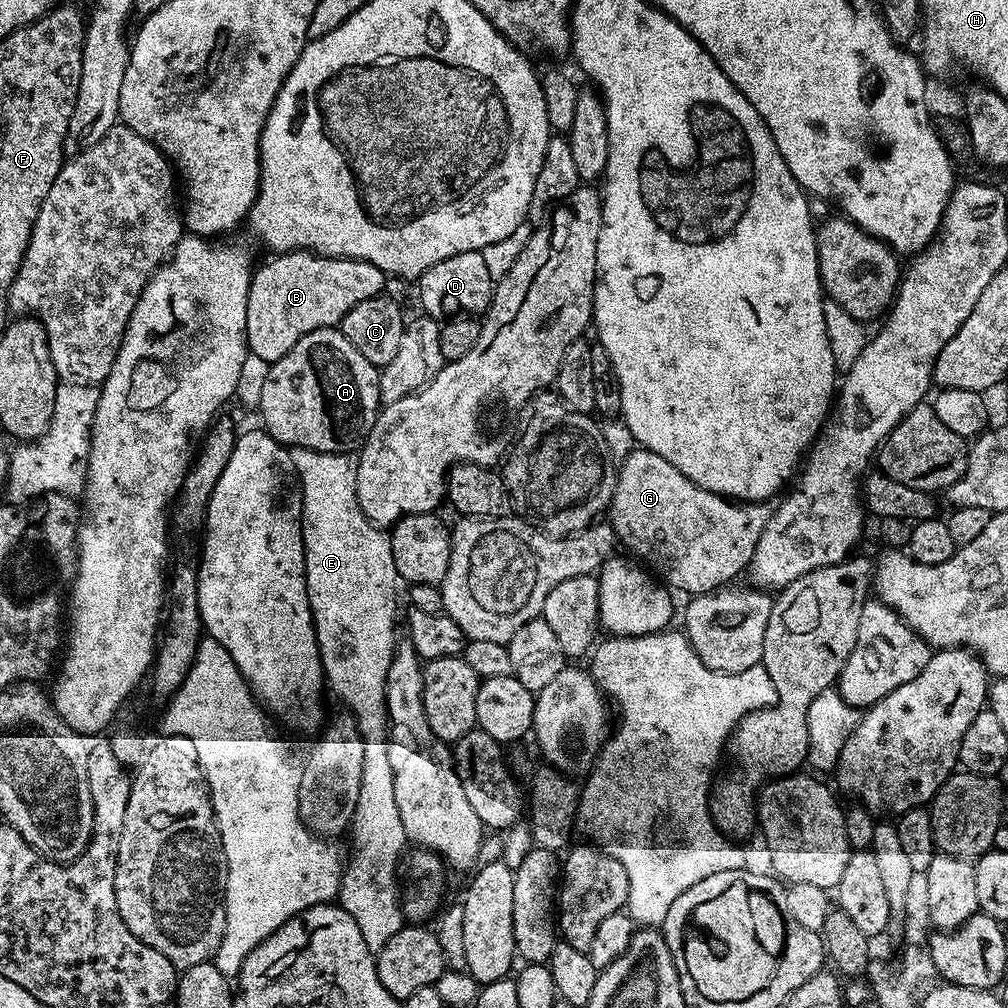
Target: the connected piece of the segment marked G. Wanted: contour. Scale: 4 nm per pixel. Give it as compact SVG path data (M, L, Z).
M637 447L635 451L625 458L624 464L622 460L619 465L616 494L610 505L610 523L616 530L617 541L623 547L625 544L633 557L643 561L673 589L681 588L687 594L699 594L731 585L735 581L732 579L739 572L741 575L752 563L758 538L762 538L762 530L766 530L766 522L770 522L773 509L764 502L737 502L714 494L686 478L686 474L682 474L678 466L666 462L662 454L654 454L642 447Z

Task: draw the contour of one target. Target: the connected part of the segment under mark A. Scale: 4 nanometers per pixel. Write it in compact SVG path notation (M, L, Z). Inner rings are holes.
M339 327L323 328L322 330L314 330L310 334L306 334L300 339L294 347L275 364L269 367L266 374L266 383L262 385L262 402L258 409L259 415L264 415L263 427L269 436L274 437L278 443L293 448L309 448L315 452L346 452L349 454L359 453L363 448L366 438L370 434L370 430L376 421L376 414L380 411L382 405L380 403L380 373L376 367L370 362L366 362L366 358L362 358L362 354L358 354L358 350L354 350L354 346L350 346L350 342L346 342L346 338L341 334Z

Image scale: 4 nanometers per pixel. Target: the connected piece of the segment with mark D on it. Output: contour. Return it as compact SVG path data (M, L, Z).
M483 251L454 254L454 258L446 258L434 266L430 266L430 270L426 270L418 277L419 284L420 304L424 307L421 308L423 315L432 320L447 322L461 314L480 318L492 305L494 281L486 266Z

